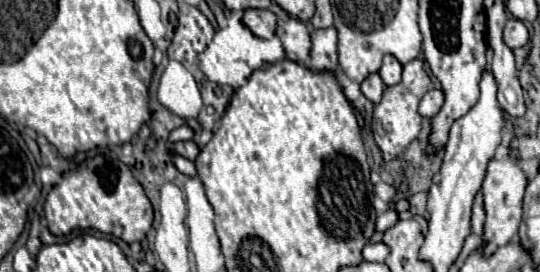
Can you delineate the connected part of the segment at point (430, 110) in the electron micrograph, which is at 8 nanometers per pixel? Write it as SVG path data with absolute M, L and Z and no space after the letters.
M430 90L422 100L420 100L420 108L418 108L418 114L422 118L434 118L440 108L444 104L444 92L442 90Z

